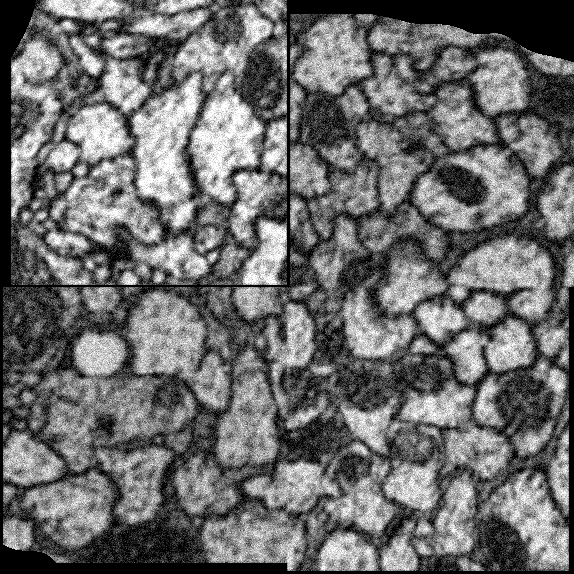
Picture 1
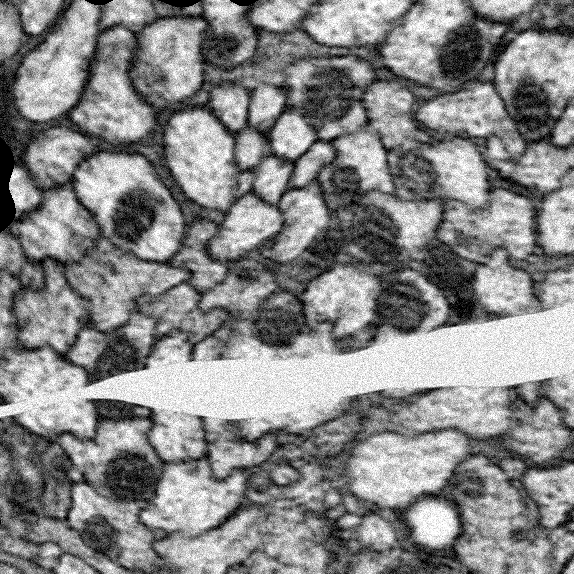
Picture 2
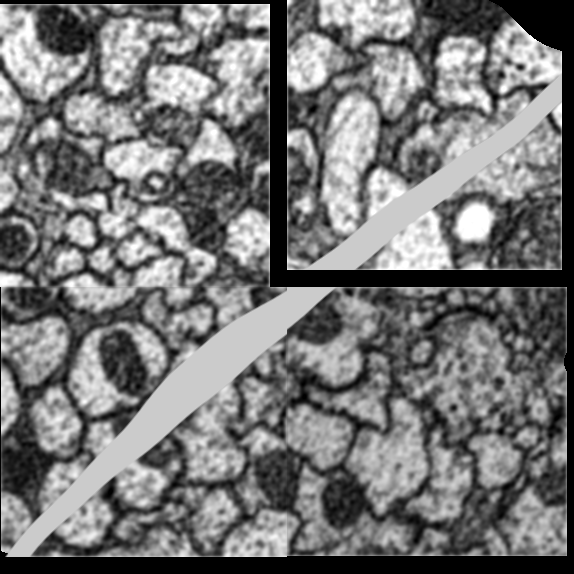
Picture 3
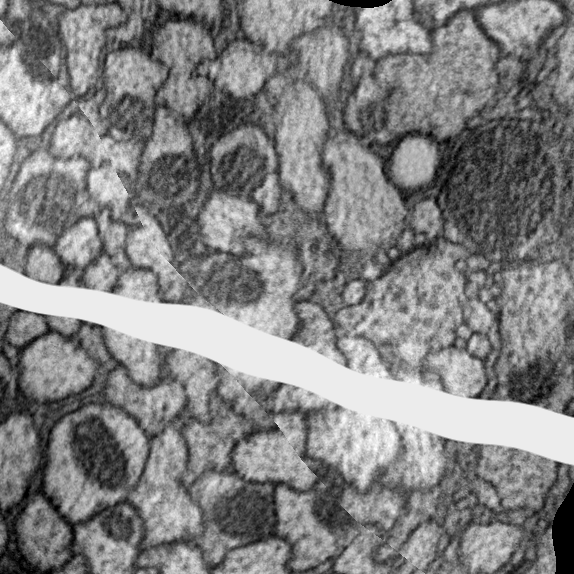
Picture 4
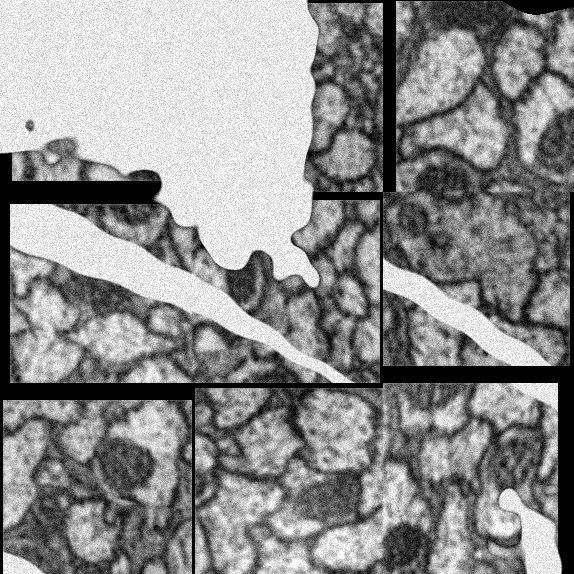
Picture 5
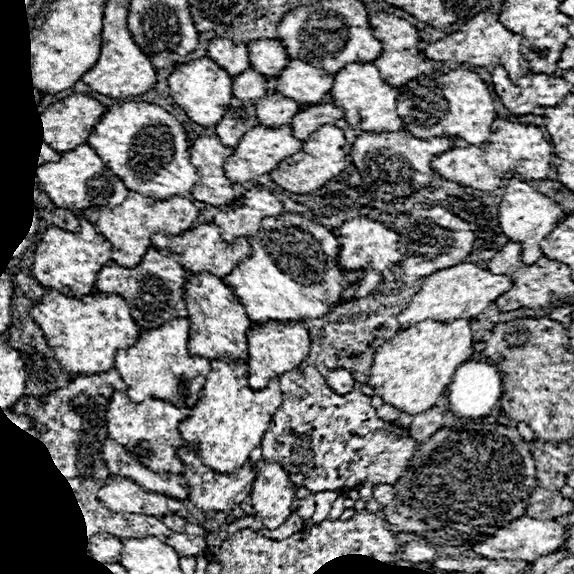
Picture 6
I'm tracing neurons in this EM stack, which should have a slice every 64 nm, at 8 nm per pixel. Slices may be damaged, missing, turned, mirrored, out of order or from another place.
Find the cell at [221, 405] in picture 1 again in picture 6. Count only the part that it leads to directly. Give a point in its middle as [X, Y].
[418, 366]

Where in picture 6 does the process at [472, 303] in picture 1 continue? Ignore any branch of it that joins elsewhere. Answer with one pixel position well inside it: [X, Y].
[249, 87]

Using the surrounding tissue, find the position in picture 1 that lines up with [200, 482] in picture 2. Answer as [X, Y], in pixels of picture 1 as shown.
[237, 150]

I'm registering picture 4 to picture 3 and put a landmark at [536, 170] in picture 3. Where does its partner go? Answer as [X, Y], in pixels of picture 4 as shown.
[474, 94]

